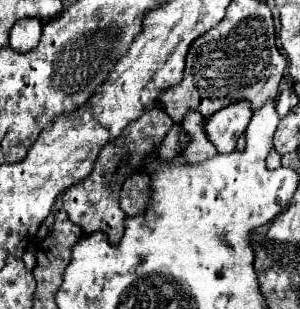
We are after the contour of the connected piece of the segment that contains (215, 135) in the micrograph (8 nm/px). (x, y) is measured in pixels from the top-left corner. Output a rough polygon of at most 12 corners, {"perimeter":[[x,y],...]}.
{"perimeter":[[231,104],[205,124],[219,154],[235,150],[251,120],[249,104]]}

